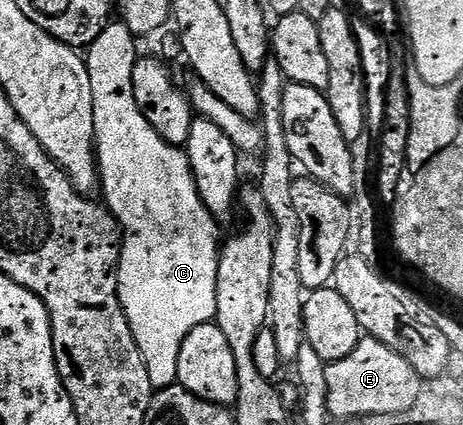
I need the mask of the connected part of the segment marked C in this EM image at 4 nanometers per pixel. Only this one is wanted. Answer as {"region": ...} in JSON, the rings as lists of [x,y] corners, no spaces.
{"region":[[[112,21],[108,23],[105,29],[101,29],[101,37],[97,37],[97,41],[93,41],[93,45],[86,48],[85,58],[89,69],[89,86],[93,89],[93,125],[95,126],[95,145],[99,169],[98,182],[101,184],[101,191],[103,187],[104,197],[102,196],[102,198],[105,200],[105,206],[118,221],[123,237],[123,252],[119,258],[119,300],[121,301],[121,309],[129,321],[129,329],[137,341],[137,349],[141,349],[145,369],[149,369],[151,386],[158,389],[173,387],[178,384],[177,361],[181,357],[181,345],[185,345],[185,337],[189,337],[189,333],[193,333],[193,329],[197,329],[197,325],[205,325],[215,318],[217,313],[217,269],[219,268],[219,256],[221,254],[221,238],[219,239],[220,224],[201,201],[201,193],[197,193],[197,181],[193,177],[193,169],[187,160],[186,150],[183,147],[174,147],[173,144],[165,142],[161,133],[157,133],[157,129],[153,129],[153,125],[149,125],[149,121],[145,121],[145,113],[141,113],[141,109],[137,105],[137,97],[133,97],[133,69],[137,62],[135,43],[137,43],[137,37],[128,29],[126,23]]]}

